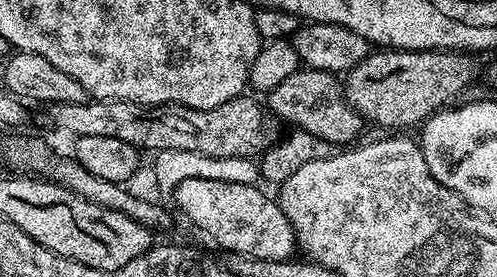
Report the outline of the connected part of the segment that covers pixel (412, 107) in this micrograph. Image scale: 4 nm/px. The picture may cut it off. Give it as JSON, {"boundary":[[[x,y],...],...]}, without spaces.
{"boundary":[[[437,49],[435,51],[375,50],[358,66],[346,73],[342,92],[345,100],[368,123],[385,126],[387,130],[416,127],[433,113],[446,107],[473,80],[476,60],[468,53]]]}

